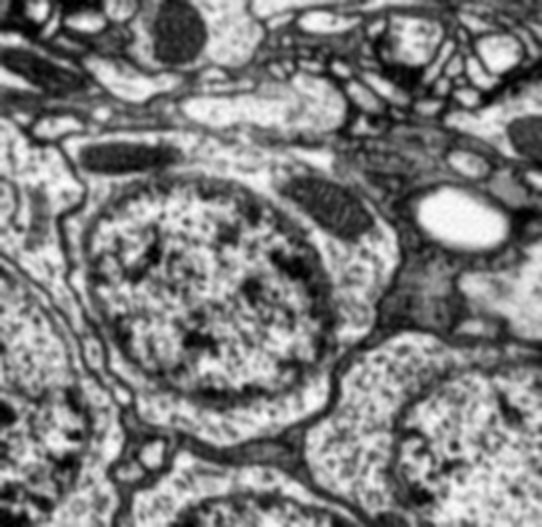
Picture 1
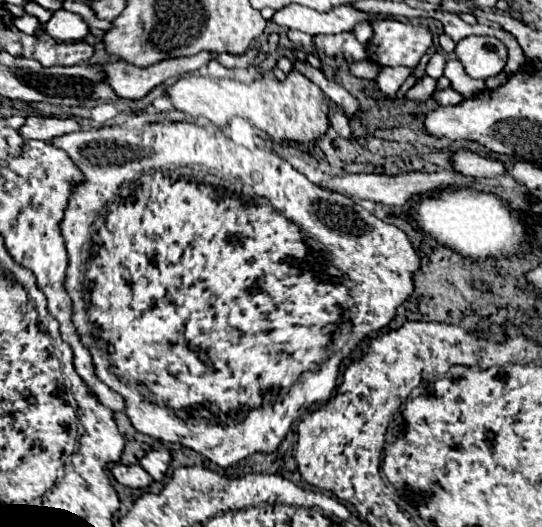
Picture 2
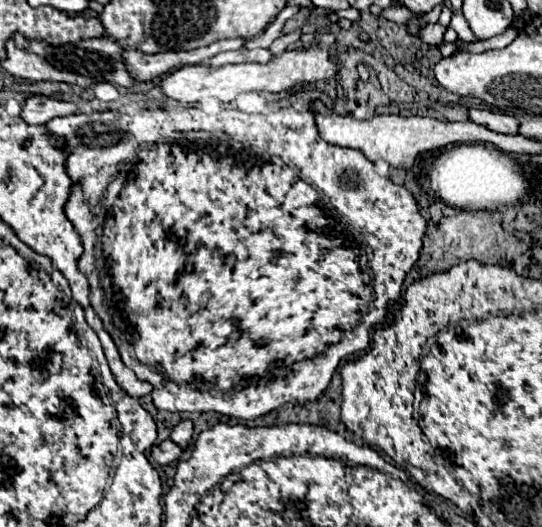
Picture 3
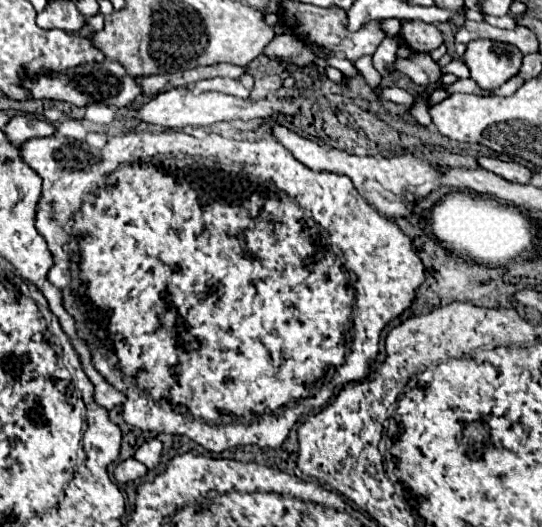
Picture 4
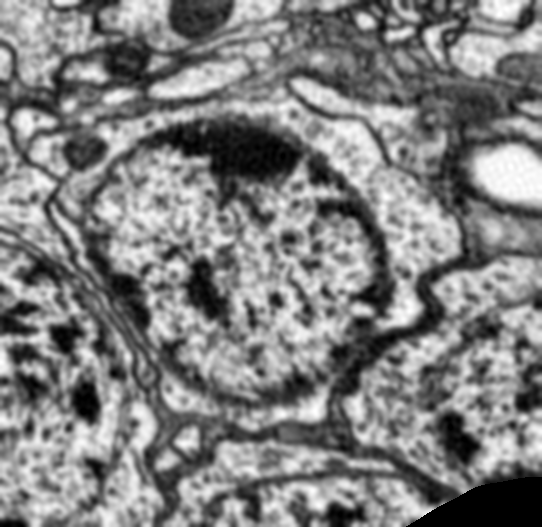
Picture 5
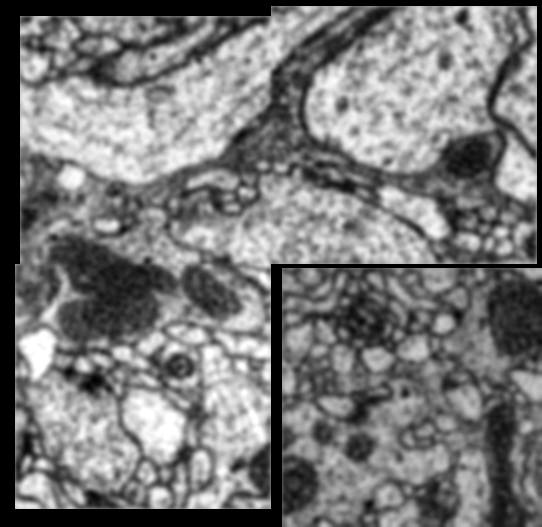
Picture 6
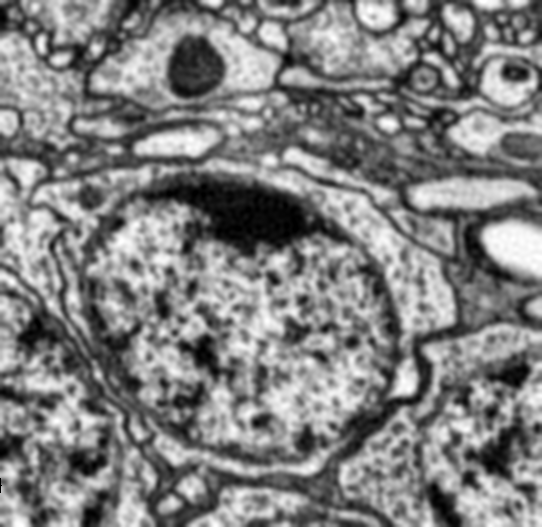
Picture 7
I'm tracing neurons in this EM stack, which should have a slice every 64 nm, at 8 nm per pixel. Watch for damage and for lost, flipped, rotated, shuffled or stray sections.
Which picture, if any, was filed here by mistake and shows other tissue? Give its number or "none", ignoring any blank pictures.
6

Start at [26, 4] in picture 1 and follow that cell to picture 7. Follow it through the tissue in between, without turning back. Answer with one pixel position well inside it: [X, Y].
[61, 59]

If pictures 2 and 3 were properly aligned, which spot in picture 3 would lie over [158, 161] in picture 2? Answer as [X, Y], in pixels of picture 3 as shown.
[165, 140]

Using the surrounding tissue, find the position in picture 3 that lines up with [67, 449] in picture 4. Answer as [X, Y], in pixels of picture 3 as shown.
[104, 442]

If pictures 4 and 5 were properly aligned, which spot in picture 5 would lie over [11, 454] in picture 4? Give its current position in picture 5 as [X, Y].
[55, 446]

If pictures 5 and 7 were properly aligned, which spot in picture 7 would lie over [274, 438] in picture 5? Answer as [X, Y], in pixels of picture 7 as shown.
[269, 485]

